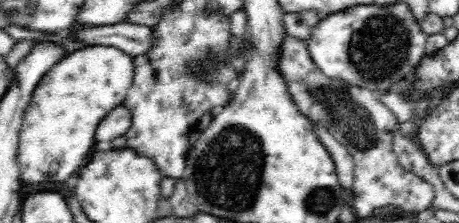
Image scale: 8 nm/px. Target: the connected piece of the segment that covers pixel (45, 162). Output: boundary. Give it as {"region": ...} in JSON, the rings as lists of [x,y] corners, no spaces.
{"region":[[[88,46],[71,52],[63,60],[55,63],[41,80],[35,85],[30,104],[22,122],[19,135],[16,162],[20,170],[20,178],[25,182],[65,182],[69,176],[75,176],[77,170],[85,166],[95,144],[95,127],[109,114],[112,108],[120,106],[126,97],[127,89],[135,76],[134,58],[114,46]]]}

